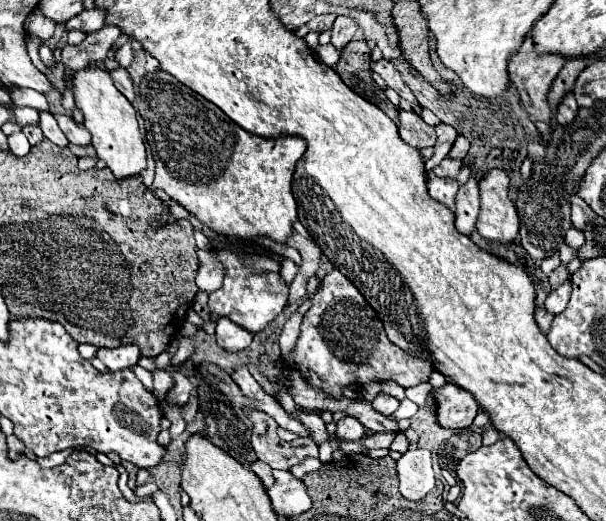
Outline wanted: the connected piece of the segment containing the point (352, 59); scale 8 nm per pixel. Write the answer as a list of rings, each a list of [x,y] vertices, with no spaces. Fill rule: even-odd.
[[[350,41],[344,47],[340,61],[336,63],[336,73],[342,77],[342,81],[352,91],[356,91],[360,97],[364,97],[366,101],[380,107],[394,123],[398,123],[398,107],[394,107],[388,101],[384,89],[378,87],[374,83],[374,79],[370,77],[372,75],[370,63],[372,63],[372,59],[370,59],[368,43],[366,41]]]

